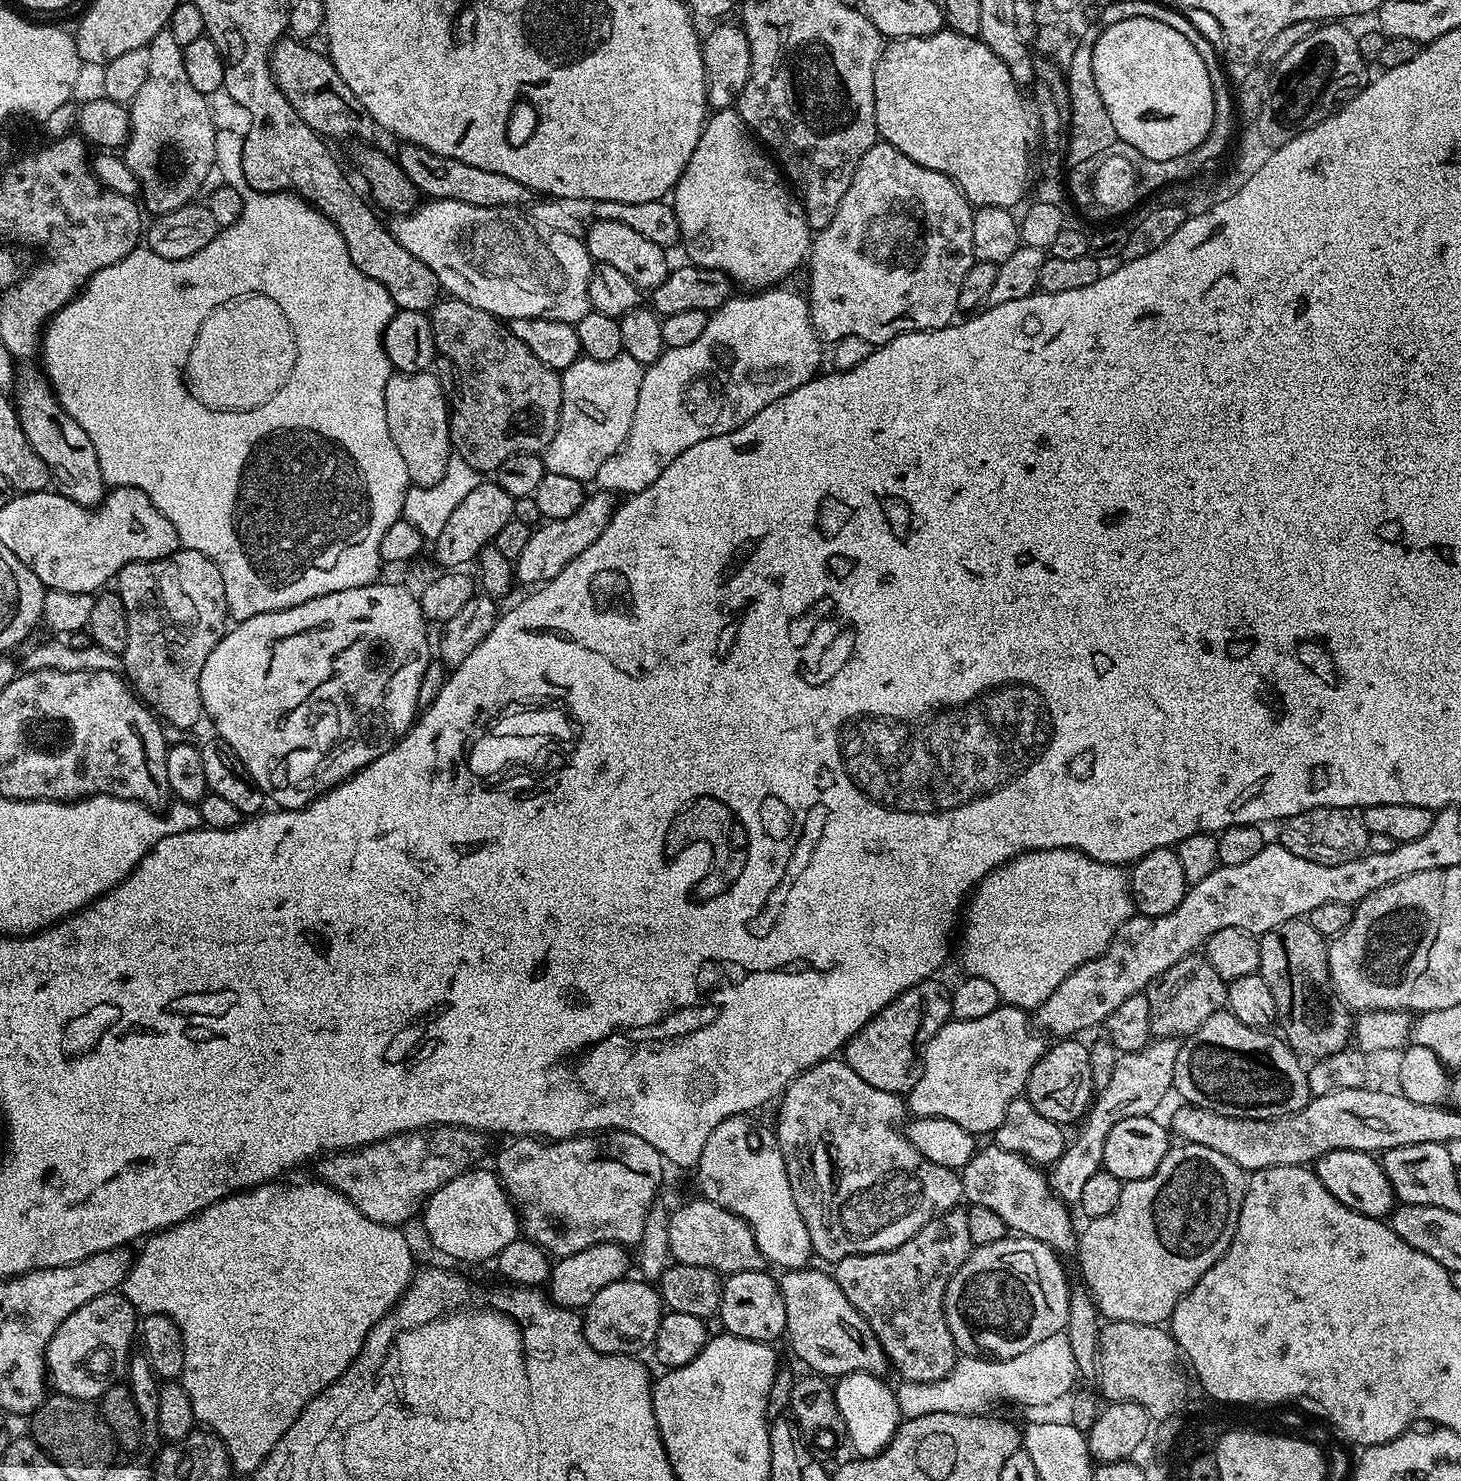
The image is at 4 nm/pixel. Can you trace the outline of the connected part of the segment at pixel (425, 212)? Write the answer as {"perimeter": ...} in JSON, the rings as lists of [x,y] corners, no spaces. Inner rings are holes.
{"perimeter":[[[429,199],[410,212],[393,215],[391,220],[392,237],[402,242],[418,262],[426,262],[434,270],[434,278],[438,278],[449,297],[486,310],[486,314],[499,320],[546,318],[574,326],[590,311],[588,291],[594,261],[583,239],[570,238],[570,234],[542,233],[519,207],[470,206],[470,202]]]}

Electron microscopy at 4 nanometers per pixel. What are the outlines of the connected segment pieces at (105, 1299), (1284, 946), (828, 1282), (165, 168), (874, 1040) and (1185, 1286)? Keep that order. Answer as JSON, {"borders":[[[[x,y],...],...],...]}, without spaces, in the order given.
{"borders":[[[[119,1291],[107,1292],[90,1302],[86,1306],[78,1306],[58,1330],[54,1330],[54,1338],[44,1351],[44,1363],[47,1375],[57,1393],[61,1396],[78,1398],[79,1400],[99,1401],[104,1391],[117,1383],[125,1375],[128,1361],[133,1355],[132,1343],[135,1345],[138,1340],[138,1313],[130,1301]]],[[[1301,918],[1282,922],[1274,930],[1263,933],[1259,942],[1258,974],[1270,986],[1270,994],[1274,994],[1278,1028],[1292,1051],[1301,1058],[1321,1060],[1349,1047],[1354,1036],[1354,1016],[1332,990],[1326,937]]],[[[815,1266],[807,1268],[793,1268],[785,1271],[778,1280],[780,1293],[786,1302],[786,1340],[792,1343],[792,1352],[805,1364],[805,1369],[819,1374],[825,1378],[839,1378],[851,1372],[872,1372],[884,1374],[889,1371],[888,1355],[882,1350],[874,1330],[854,1310],[850,1298],[842,1294],[835,1275],[819,1272]]],[[[167,29],[160,31],[148,49],[149,73],[145,85],[138,90],[130,105],[128,142],[122,149],[122,158],[134,172],[134,178],[138,178],[139,199],[143,207],[162,216],[193,203],[199,197],[196,195],[200,187],[214,172],[214,138],[218,128],[212,125],[213,113],[207,97],[194,89],[187,77],[184,48],[175,41],[174,34]]],[[[933,978],[923,980],[910,990],[898,994],[894,1002],[890,1002],[858,1034],[854,1034],[848,1039],[847,1044],[842,1049],[842,1058],[862,1078],[862,1082],[870,1082],[870,1086],[878,1086],[878,1090],[895,1092],[897,1094],[907,1094],[912,1091],[913,1086],[922,1078],[922,1066],[924,1065],[924,1048],[942,1030],[942,1026],[952,1019],[952,994],[949,985],[939,984],[939,979]]],[[[1180,1142],[1177,1145],[1177,1148],[1176,1145],[1169,1147],[1166,1158],[1162,1158],[1162,1162],[1158,1162],[1158,1170],[1154,1170],[1154,1174],[1150,1174],[1146,1178],[1123,1181],[1122,1198],[1118,1202],[1118,1206],[1114,1206],[1114,1210],[1110,1210],[1110,1214],[1106,1214],[1102,1218],[1088,1220],[1085,1223],[1084,1233],[1082,1231],[1079,1233],[1078,1255],[1080,1254],[1080,1276],[1084,1279],[1082,1284],[1096,1304],[1097,1312],[1105,1321],[1121,1320],[1135,1324],[1163,1325],[1171,1317],[1174,1306],[1178,1306],[1178,1302],[1194,1287],[1198,1278],[1202,1278],[1202,1274],[1206,1274],[1206,1270],[1210,1270],[1210,1266],[1214,1266],[1214,1262],[1218,1262],[1222,1258],[1222,1254],[1228,1248],[1228,1243],[1234,1238],[1238,1226],[1238,1214],[1242,1210],[1244,1201],[1246,1187],[1244,1169],[1234,1162],[1230,1162],[1230,1158],[1218,1154],[1218,1150],[1210,1150],[1206,1146],[1187,1142]]]]}

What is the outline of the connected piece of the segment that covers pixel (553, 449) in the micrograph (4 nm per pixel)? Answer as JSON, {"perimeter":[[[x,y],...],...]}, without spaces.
{"perimeter":[[[623,354],[610,358],[609,360],[590,360],[581,358],[574,361],[568,368],[564,369],[560,377],[560,385],[562,386],[562,406],[560,407],[560,421],[558,422],[558,430],[554,434],[554,438],[550,442],[550,446],[545,448],[542,455],[544,458],[544,466],[547,471],[554,474],[566,474],[569,478],[578,478],[585,482],[595,481],[598,470],[602,467],[602,462],[606,462],[606,458],[624,447],[626,438],[630,434],[630,422],[634,422],[634,406],[638,406],[638,390],[642,386],[642,378],[644,377],[645,365],[639,364],[634,358]]]}

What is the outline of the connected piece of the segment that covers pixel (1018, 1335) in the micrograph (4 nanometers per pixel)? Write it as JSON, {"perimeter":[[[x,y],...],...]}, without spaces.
{"perimeter":[[[1009,1234],[990,1246],[975,1246],[950,1278],[944,1295],[946,1326],[965,1356],[1014,1358],[1043,1339],[1065,1331],[1070,1283],[1064,1264],[1050,1245]]]}

